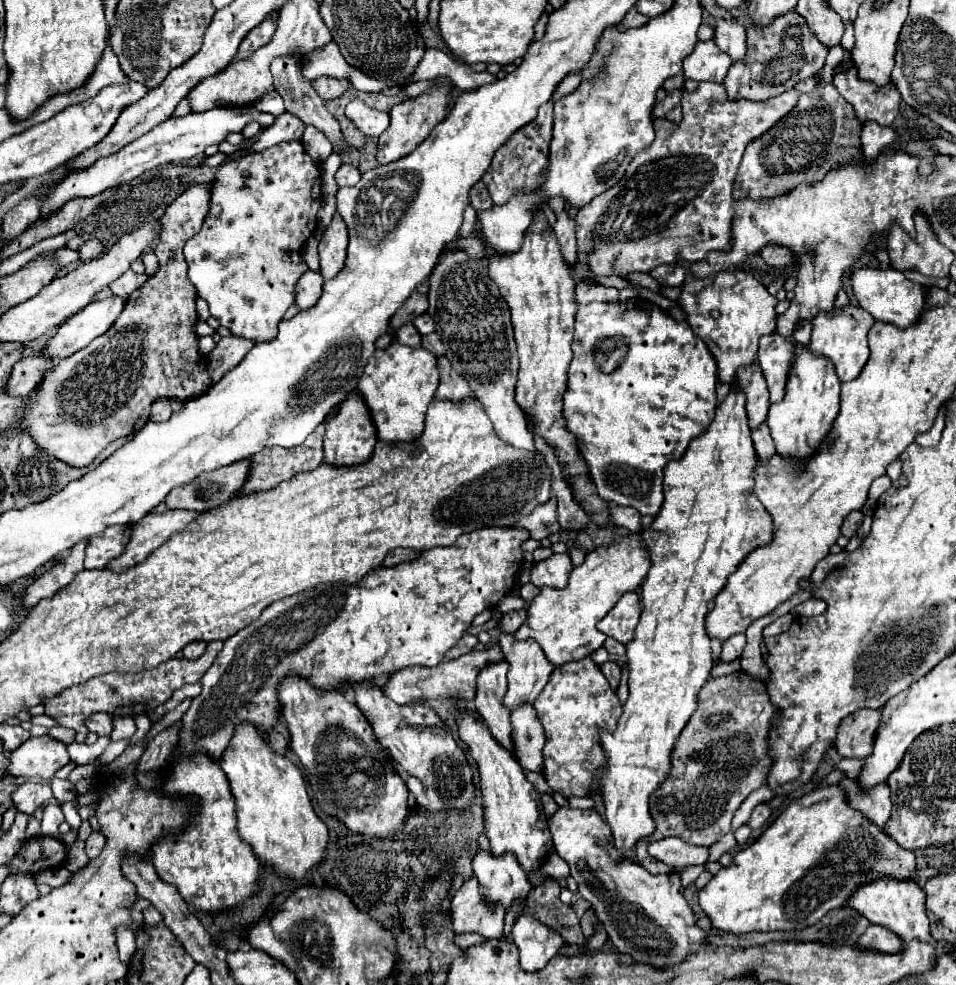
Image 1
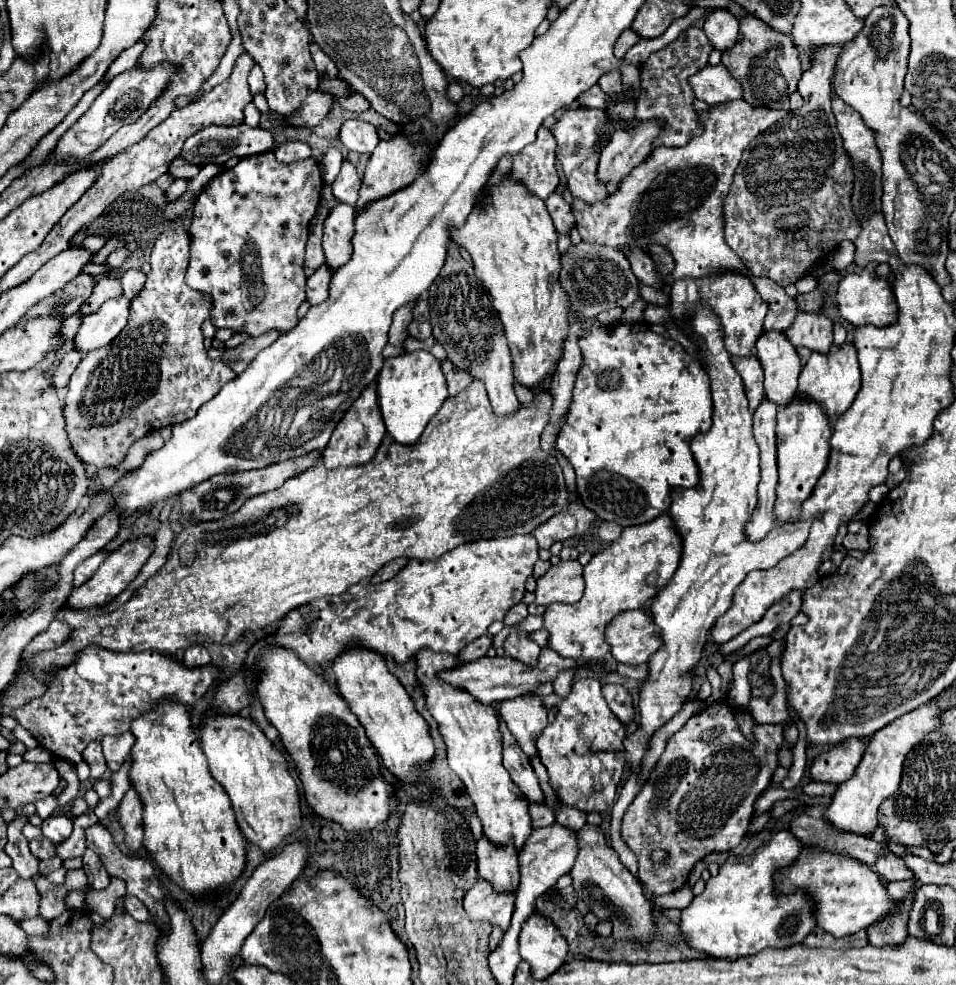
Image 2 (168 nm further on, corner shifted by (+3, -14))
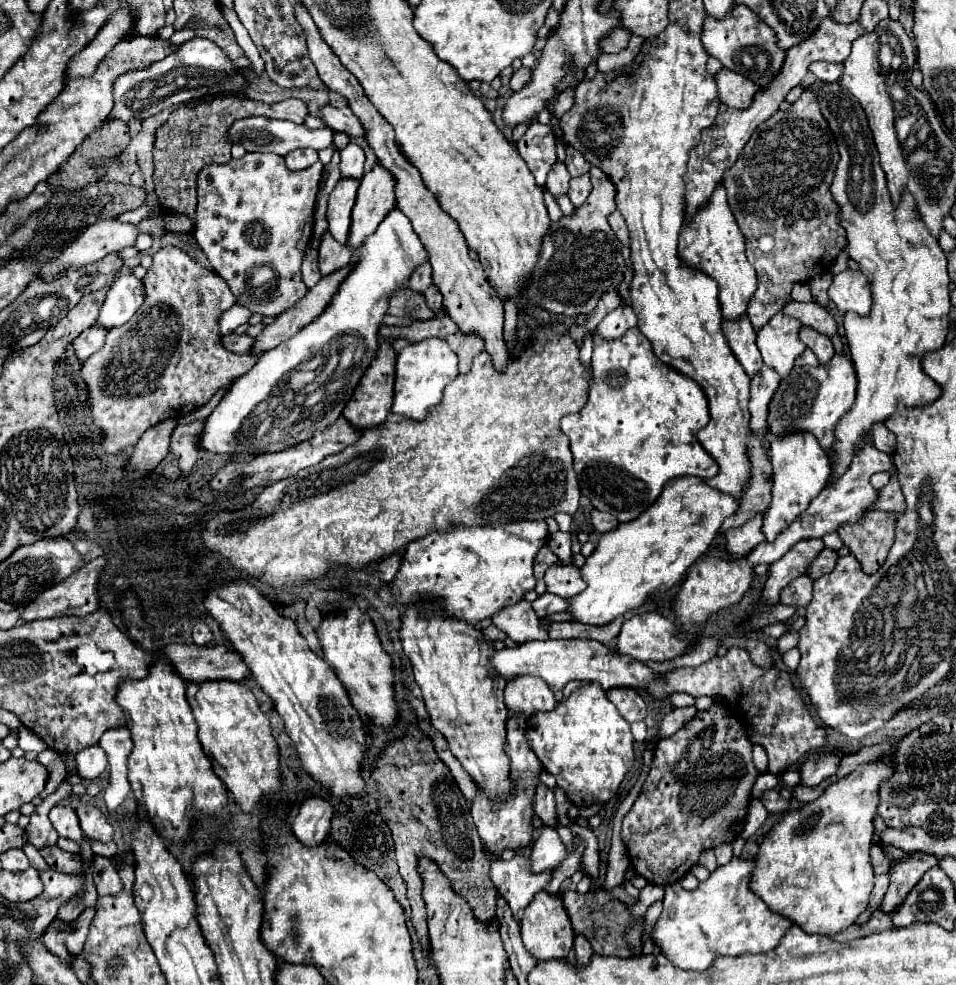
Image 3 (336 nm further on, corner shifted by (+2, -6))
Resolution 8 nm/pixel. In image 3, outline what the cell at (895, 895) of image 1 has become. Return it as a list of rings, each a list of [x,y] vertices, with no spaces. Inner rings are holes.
[[[884,755],[876,763],[860,765],[856,771],[826,787],[826,791],[812,803],[806,803],[800,811],[786,815],[774,829],[768,831],[758,851],[756,871],[752,873],[752,891],[764,899],[764,903],[792,919],[808,933],[834,935],[856,923],[858,915],[868,907],[874,887],[874,871],[870,859],[874,815],[878,809],[878,787],[884,779],[892,777],[892,755]]]

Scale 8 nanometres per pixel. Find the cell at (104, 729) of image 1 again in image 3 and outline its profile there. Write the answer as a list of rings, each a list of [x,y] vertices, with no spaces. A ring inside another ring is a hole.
[[[92,745],[84,751],[80,751],[80,755],[76,755],[76,763],[78,763],[78,773],[82,779],[92,781],[98,779],[104,771],[106,771],[106,753],[100,745]]]

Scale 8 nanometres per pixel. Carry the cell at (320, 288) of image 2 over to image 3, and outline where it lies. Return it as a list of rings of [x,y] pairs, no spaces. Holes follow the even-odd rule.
[[[330,233],[322,237],[320,243],[320,257],[318,257],[318,269],[320,275],[326,277],[330,273],[336,273],[352,263],[352,251],[346,245],[340,245],[332,239]]]

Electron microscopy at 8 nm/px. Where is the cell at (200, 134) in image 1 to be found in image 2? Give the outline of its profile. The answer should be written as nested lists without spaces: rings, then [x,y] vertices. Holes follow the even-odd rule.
[[[245,123],[235,125],[235,127],[211,125],[211,127],[205,127],[203,131],[191,135],[185,141],[185,147],[181,151],[181,159],[185,159],[187,163],[195,163],[195,165],[207,165],[207,163],[225,165],[231,157],[241,157],[243,159],[243,157],[249,157],[249,155],[259,155],[259,153],[273,151],[273,147],[275,147],[275,137],[267,129],[249,127]]]

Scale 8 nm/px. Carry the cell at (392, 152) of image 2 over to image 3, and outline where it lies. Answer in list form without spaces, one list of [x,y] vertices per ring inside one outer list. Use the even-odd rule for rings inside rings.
[[[376,163],[372,171],[364,173],[358,187],[358,197],[352,209],[352,227],[350,227],[350,247],[358,247],[364,237],[376,231],[380,219],[396,207],[394,195],[394,175]]]

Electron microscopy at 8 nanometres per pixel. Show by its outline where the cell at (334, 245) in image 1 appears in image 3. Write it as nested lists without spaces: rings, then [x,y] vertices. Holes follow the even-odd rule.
[[[340,179],[340,183],[334,187],[328,199],[326,211],[328,231],[340,245],[346,245],[350,237],[350,213],[354,207],[356,189],[358,189],[356,179]]]

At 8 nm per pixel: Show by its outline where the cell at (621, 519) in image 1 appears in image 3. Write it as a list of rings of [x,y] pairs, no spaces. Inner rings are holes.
[[[592,511],[592,517],[590,517],[590,523],[594,525],[594,529],[596,531],[600,531],[600,533],[606,533],[606,531],[612,531],[612,529],[616,529],[618,527],[618,519],[614,519],[612,515],[608,515],[608,513],[602,513],[602,511]]]

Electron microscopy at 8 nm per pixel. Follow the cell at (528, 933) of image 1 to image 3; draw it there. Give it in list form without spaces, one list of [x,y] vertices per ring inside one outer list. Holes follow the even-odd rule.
[[[540,891],[534,895],[530,905],[524,909],[524,917],[520,921],[522,929],[522,941],[524,947],[540,961],[548,959],[564,959],[572,947],[574,947],[574,931],[570,927],[570,919],[566,915],[566,909],[562,901],[556,895],[550,895],[546,891]]]

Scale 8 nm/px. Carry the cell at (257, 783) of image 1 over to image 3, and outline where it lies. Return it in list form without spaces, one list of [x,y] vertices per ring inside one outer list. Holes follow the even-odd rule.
[[[187,681],[186,685],[186,697],[198,723],[198,739],[212,761],[212,769],[224,781],[234,801],[250,813],[262,797],[282,791],[278,743],[272,737],[270,721],[246,685],[232,681]]]

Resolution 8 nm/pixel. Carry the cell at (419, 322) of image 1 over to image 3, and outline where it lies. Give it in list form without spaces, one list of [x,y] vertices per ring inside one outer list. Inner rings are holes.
[[[408,285],[390,297],[388,313],[394,317],[410,317],[414,321],[428,321],[434,317],[434,311],[426,305],[424,295],[410,291]]]

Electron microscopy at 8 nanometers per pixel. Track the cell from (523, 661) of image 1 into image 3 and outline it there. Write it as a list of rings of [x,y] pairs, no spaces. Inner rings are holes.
[[[520,601],[512,607],[506,607],[498,615],[494,615],[492,621],[500,631],[504,631],[518,645],[534,639],[541,641],[549,639],[548,632],[540,627],[540,619],[536,617],[528,601]]]

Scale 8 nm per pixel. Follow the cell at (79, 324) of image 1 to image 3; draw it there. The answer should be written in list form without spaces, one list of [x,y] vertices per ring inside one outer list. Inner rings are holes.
[[[128,275],[116,277],[114,285],[108,289],[108,297],[100,309],[96,327],[114,329],[132,319],[144,299],[144,285],[140,279]]]

